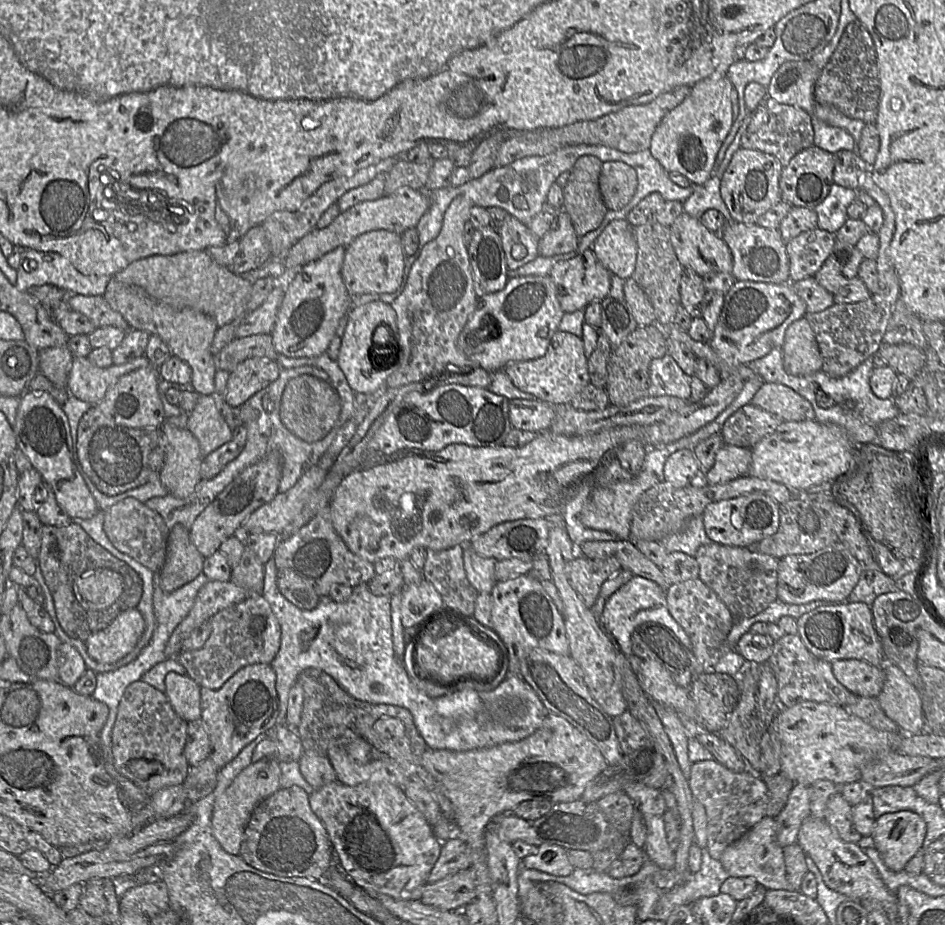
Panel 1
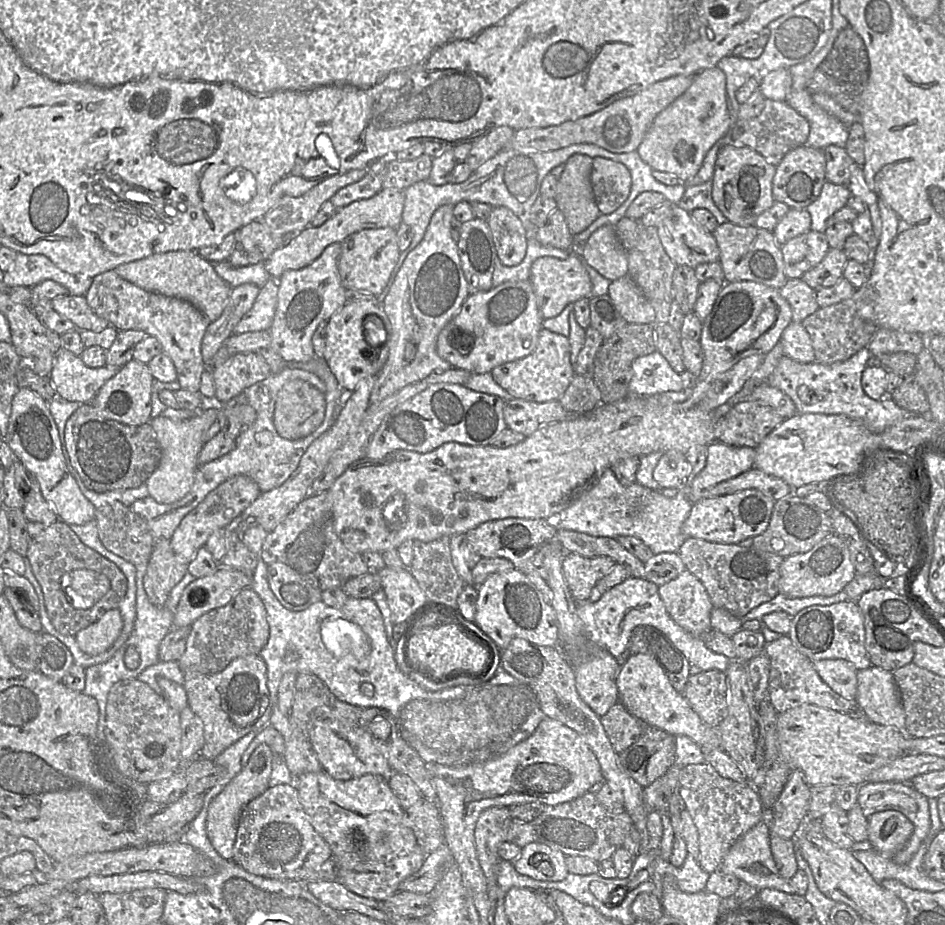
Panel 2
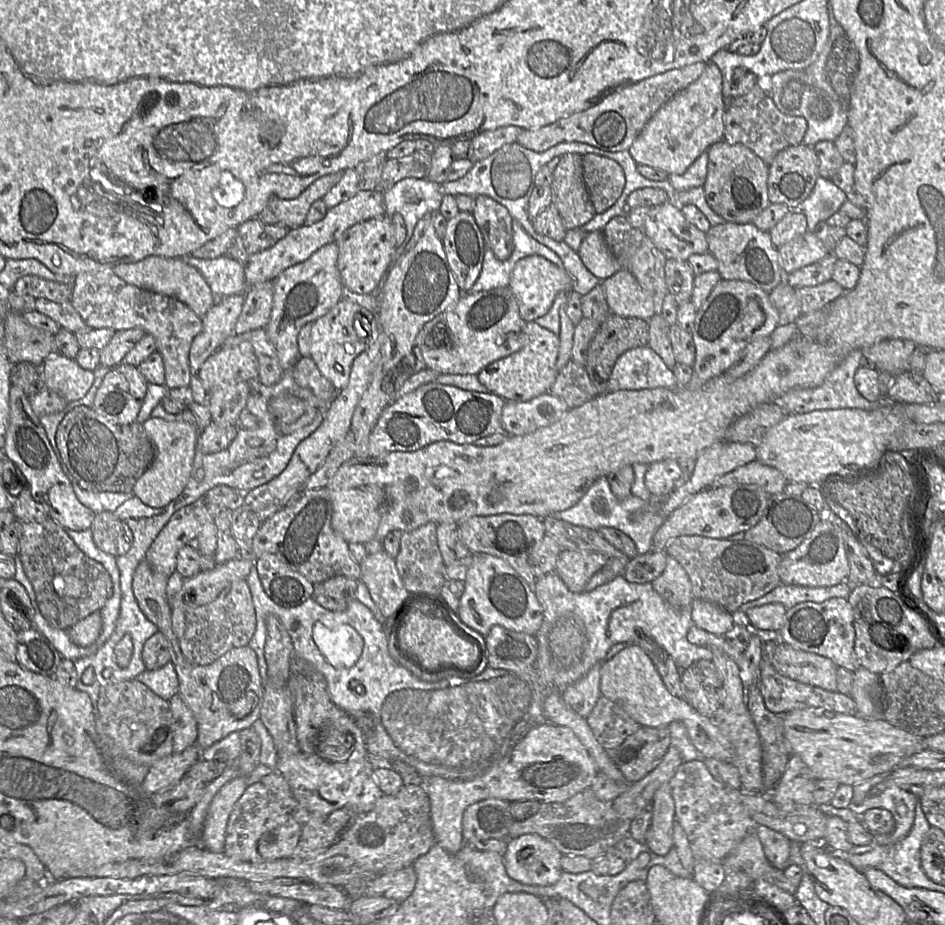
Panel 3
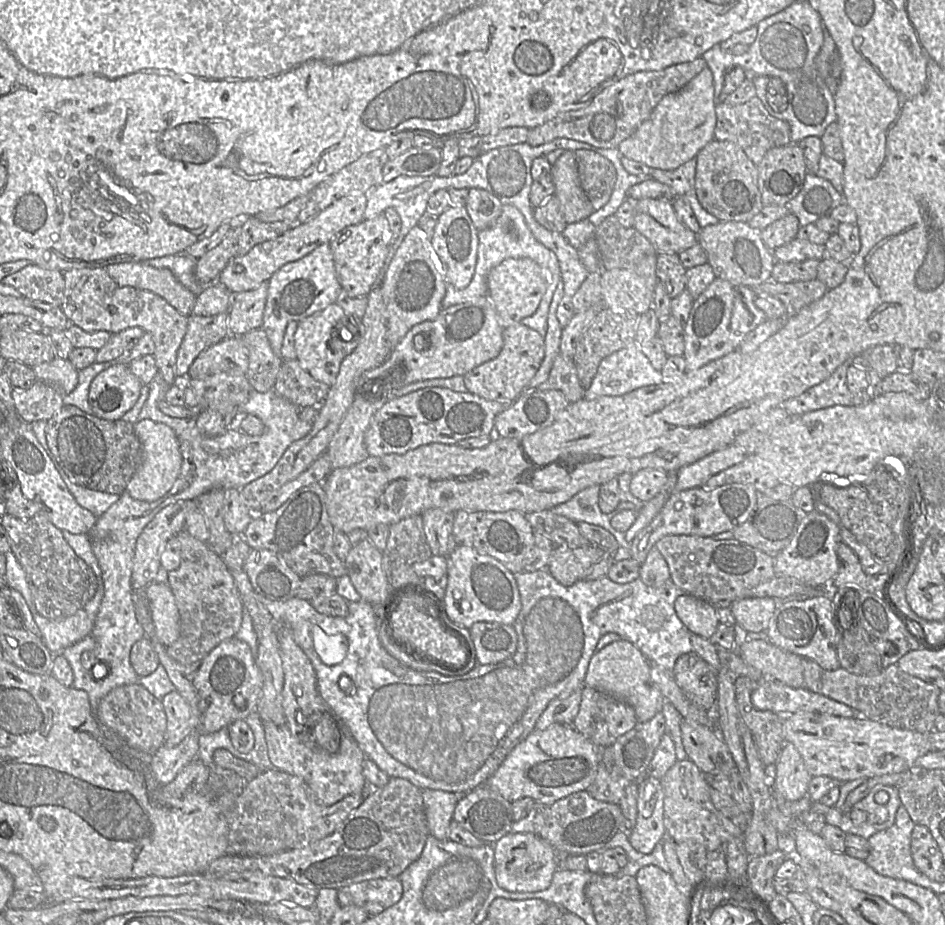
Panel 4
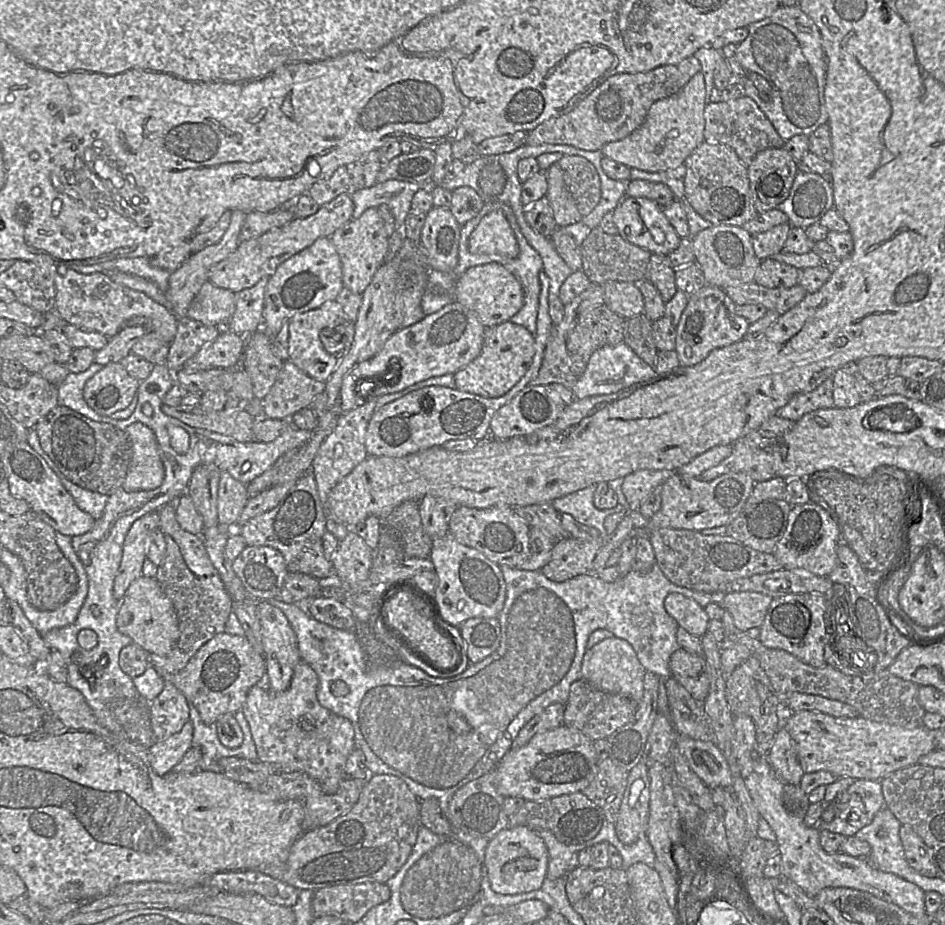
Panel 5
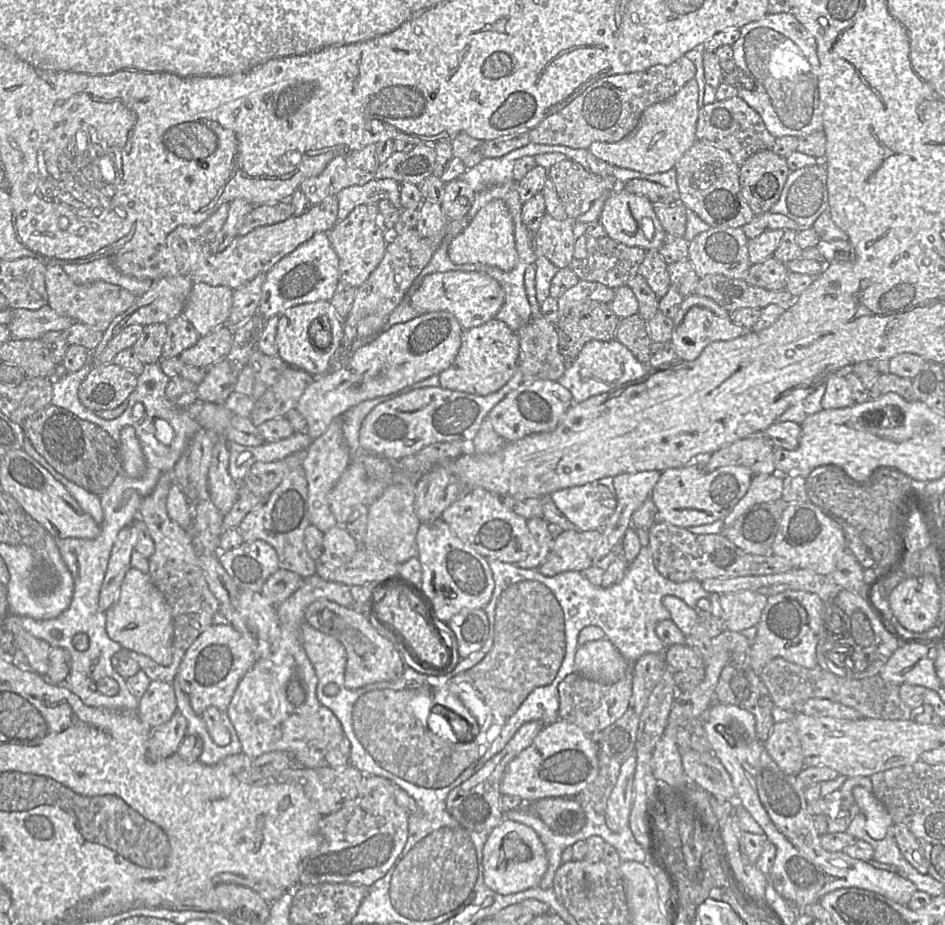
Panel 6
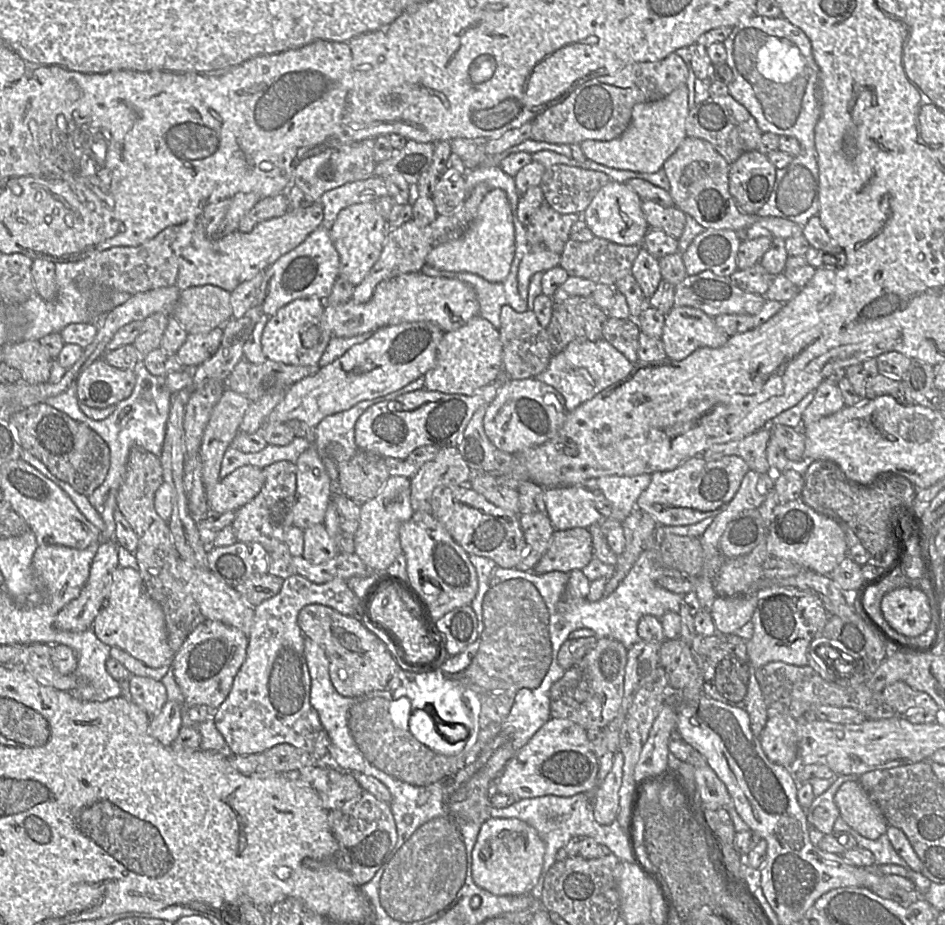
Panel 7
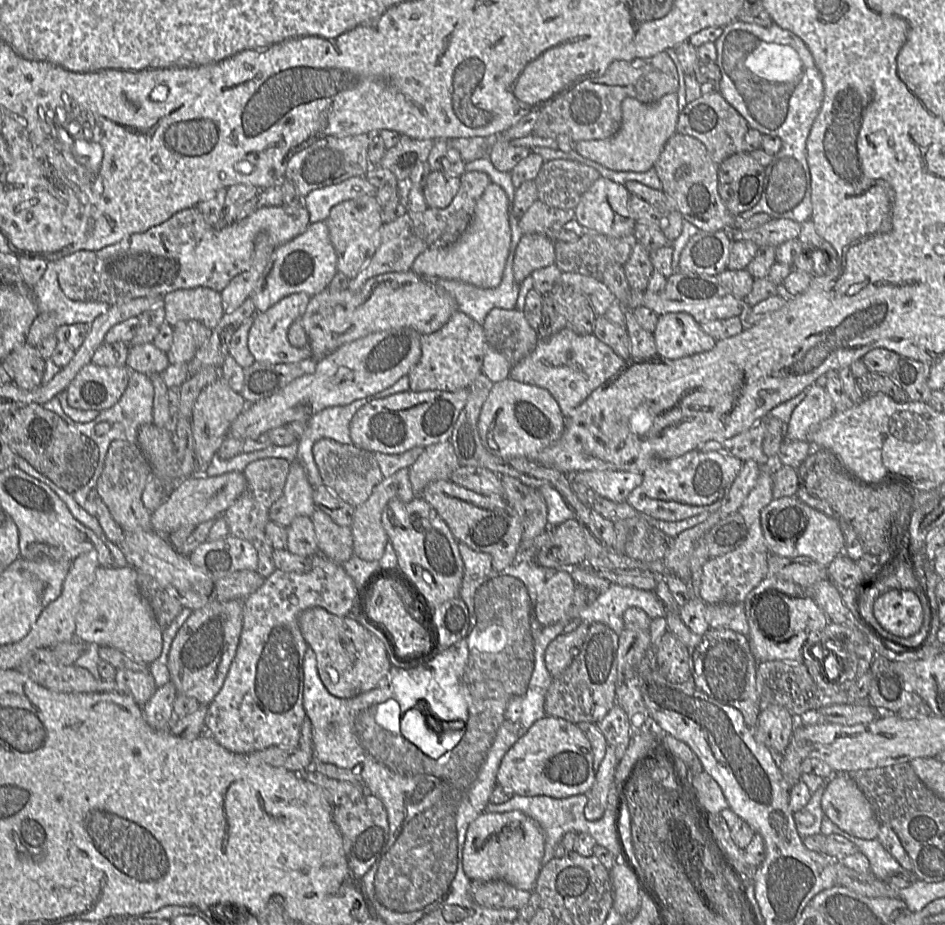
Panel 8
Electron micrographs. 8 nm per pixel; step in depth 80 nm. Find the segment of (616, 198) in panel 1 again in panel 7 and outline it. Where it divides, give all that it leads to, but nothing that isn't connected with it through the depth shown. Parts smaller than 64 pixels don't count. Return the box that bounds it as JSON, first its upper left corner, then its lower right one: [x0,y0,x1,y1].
[539,164,610,214]

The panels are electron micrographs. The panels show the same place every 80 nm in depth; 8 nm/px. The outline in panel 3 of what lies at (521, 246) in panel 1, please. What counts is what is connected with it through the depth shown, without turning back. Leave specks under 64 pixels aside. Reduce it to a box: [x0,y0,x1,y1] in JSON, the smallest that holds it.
[472,195,514,261]

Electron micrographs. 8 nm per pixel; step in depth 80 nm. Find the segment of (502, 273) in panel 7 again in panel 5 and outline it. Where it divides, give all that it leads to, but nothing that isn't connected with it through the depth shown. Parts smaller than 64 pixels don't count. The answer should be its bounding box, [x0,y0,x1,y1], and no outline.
[468,210,519,259]

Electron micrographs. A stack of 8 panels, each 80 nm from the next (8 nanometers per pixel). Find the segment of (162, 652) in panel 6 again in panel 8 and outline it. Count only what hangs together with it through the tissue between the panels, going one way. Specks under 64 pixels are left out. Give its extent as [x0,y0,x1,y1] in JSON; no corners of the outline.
[75,566,162,665]

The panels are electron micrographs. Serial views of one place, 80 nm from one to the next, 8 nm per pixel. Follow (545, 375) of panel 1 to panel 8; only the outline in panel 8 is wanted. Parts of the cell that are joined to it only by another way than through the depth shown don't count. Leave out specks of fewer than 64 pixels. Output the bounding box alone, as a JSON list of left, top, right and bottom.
[407,311,487,391]

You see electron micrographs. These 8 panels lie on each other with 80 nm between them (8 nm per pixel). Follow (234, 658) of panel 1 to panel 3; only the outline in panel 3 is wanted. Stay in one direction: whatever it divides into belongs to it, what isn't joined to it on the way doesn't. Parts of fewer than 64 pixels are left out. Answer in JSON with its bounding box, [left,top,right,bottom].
[180,580,257,666]

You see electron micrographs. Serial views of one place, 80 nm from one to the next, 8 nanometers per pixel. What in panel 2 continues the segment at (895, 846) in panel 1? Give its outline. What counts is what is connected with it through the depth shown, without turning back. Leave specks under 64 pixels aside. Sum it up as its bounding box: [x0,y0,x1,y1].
[867,810,914,859]

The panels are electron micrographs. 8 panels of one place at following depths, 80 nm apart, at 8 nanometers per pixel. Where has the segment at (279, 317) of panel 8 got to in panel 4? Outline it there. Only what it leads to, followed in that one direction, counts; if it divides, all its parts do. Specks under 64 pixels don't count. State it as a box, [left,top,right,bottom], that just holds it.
[294,303,361,386]

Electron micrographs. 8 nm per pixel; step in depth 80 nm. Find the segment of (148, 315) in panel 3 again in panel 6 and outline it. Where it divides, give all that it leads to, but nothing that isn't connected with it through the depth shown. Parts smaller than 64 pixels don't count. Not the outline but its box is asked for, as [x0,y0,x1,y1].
[45,263,138,332]

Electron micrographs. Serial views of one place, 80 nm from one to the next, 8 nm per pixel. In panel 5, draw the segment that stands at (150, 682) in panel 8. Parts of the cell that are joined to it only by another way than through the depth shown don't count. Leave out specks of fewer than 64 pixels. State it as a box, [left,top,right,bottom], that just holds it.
[149,682,190,741]

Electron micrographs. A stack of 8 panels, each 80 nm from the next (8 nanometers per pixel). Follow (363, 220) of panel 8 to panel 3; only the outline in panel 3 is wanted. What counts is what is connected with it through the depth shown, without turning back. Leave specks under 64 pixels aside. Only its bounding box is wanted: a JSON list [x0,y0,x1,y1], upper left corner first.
[337,216,395,295]

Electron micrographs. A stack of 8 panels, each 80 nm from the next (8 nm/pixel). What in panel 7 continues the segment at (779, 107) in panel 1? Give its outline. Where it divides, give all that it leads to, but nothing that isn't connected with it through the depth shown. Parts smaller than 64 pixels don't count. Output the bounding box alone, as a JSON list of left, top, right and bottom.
[685,95,763,164]

